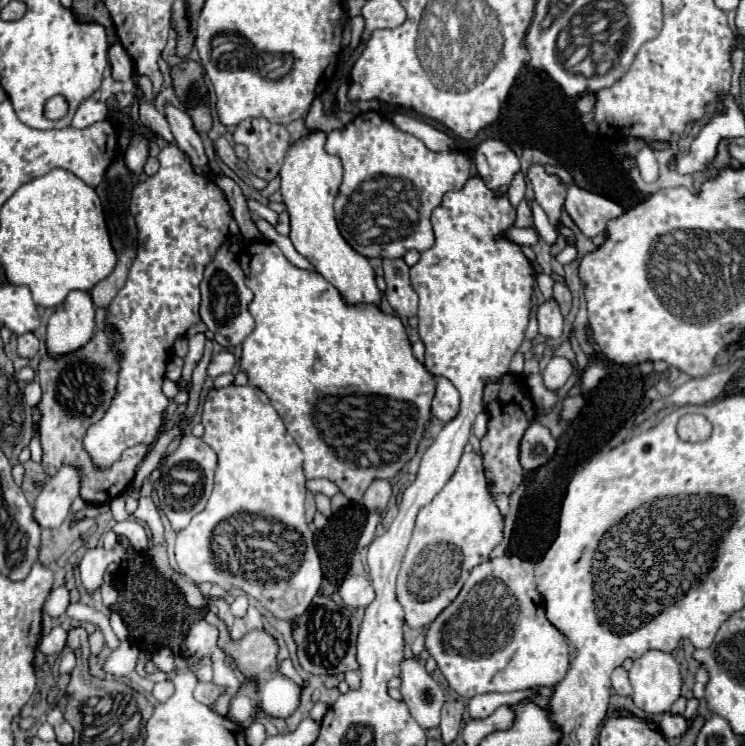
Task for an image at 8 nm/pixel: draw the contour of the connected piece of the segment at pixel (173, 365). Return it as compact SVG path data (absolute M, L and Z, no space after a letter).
M174 355L168 360L166 365L166 377L172 381L177 381L182 375L184 360L174 358Z

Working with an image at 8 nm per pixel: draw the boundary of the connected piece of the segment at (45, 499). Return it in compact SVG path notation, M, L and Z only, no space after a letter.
M62 466L36 498L34 518L42 528L58 528L68 518L72 502L80 494L82 472L76 466Z

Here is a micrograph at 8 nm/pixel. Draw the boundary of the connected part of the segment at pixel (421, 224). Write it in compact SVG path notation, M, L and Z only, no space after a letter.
M368 110L358 114L350 124L328 134L326 152L342 160L344 178L334 202L336 222L342 238L366 258L400 258L408 250L428 250L434 244L430 226L432 210L442 202L442 196L450 190L460 190L472 174L468 154L462 152L430 152L418 138L398 130L390 120L384 120L378 112Z

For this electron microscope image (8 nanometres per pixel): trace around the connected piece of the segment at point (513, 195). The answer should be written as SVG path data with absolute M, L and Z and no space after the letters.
M518 172L508 188L508 198L510 198L512 206L516 206L524 198L524 192L526 192L526 176L524 176L524 172Z

